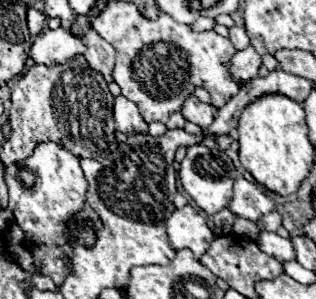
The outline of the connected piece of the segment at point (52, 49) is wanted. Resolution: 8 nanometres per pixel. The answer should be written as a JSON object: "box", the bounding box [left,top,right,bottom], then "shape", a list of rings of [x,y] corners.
{"box":[30,26,84,66],"shape":[[[60,26],[58,30],[40,32],[38,36],[34,36],[34,42],[30,46],[30,58],[34,60],[34,64],[44,66],[64,64],[66,60],[82,52],[84,52],[82,40],[72,36],[64,26]]]}

